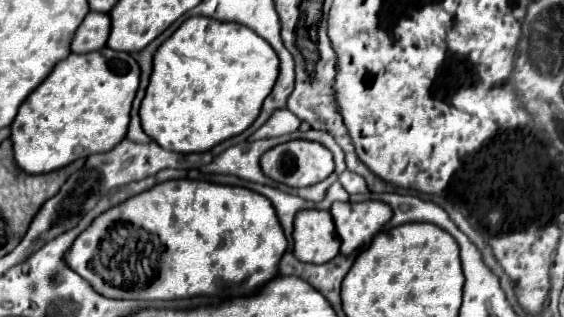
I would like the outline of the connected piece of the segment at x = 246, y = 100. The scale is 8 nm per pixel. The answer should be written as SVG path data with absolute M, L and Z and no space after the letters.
M204 16L188 18L182 26L156 50L154 68L146 96L140 106L144 132L162 148L190 154L208 152L212 146L242 134L260 114L264 98L272 92L280 74L278 54L254 30L242 24L226 24Z

